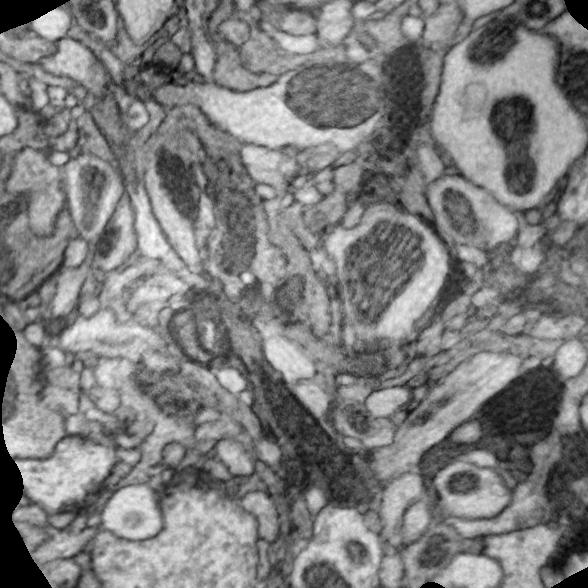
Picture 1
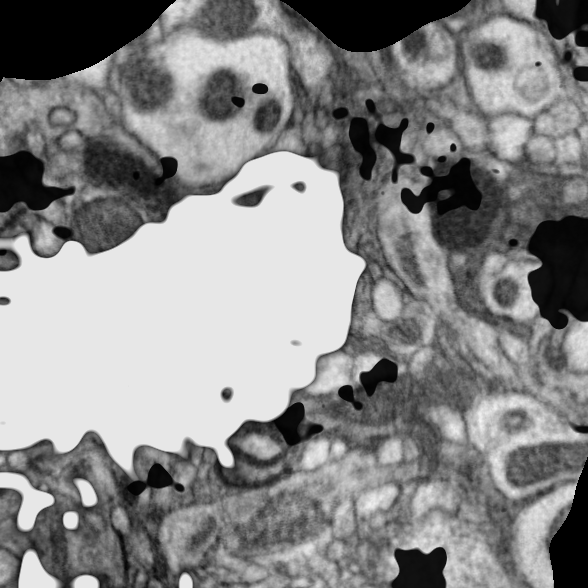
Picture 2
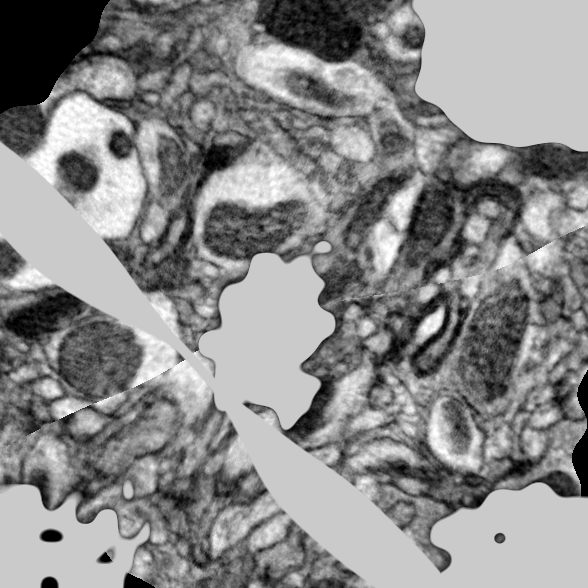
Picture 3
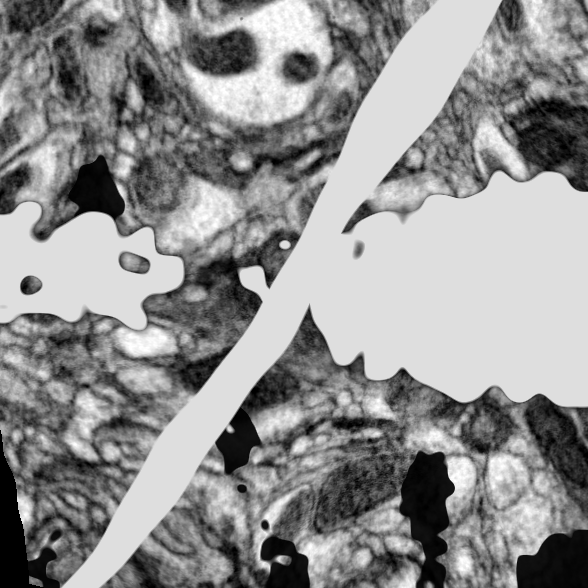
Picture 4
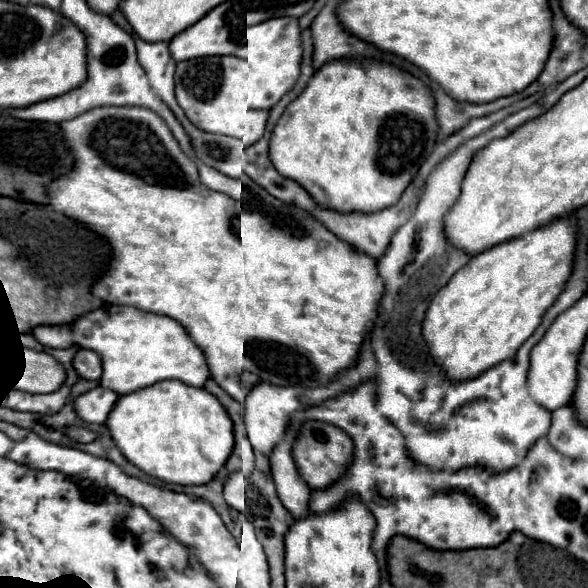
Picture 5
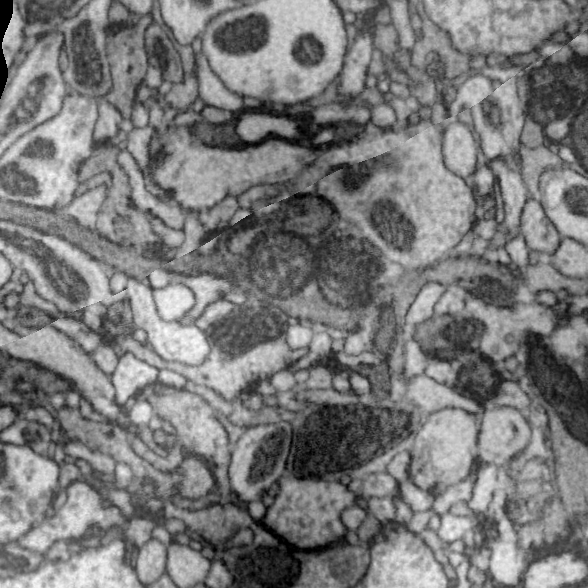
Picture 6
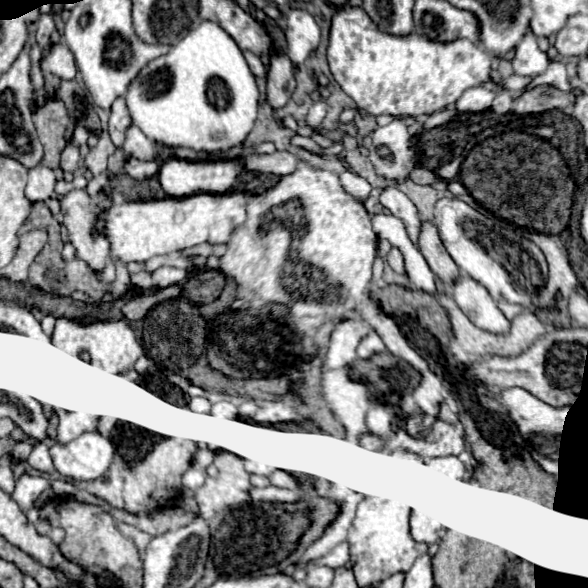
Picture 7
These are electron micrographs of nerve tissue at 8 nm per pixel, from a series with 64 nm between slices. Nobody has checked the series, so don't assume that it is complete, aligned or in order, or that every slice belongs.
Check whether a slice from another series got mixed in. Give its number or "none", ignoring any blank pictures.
5

